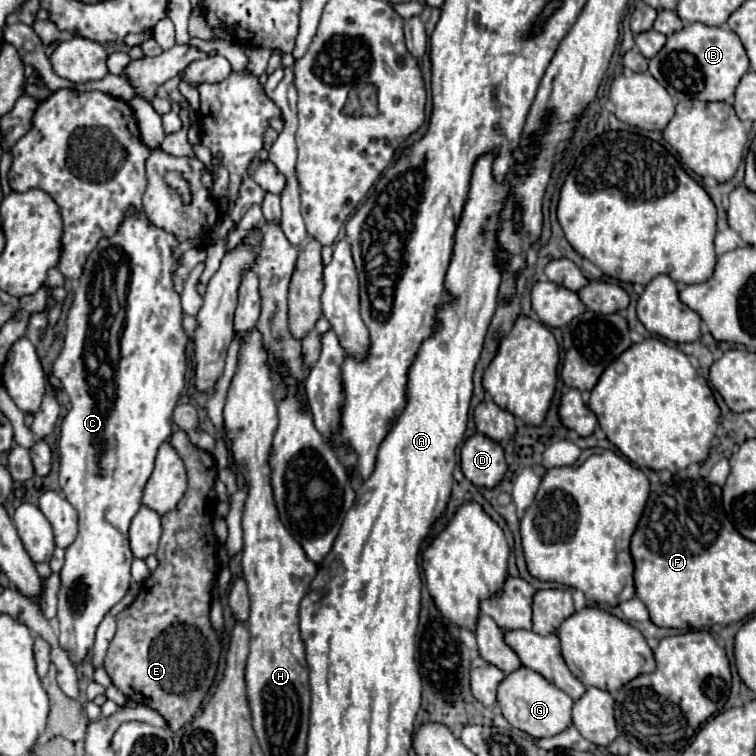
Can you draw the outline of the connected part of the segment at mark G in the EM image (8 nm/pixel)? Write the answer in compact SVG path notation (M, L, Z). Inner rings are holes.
M520 666L518 670L504 676L504 680L498 684L498 706L504 714L504 718L518 730L530 734L532 738L546 738L556 736L562 730L566 730L572 724L570 710L574 700L560 688L556 688L552 682L548 682L538 672Z

